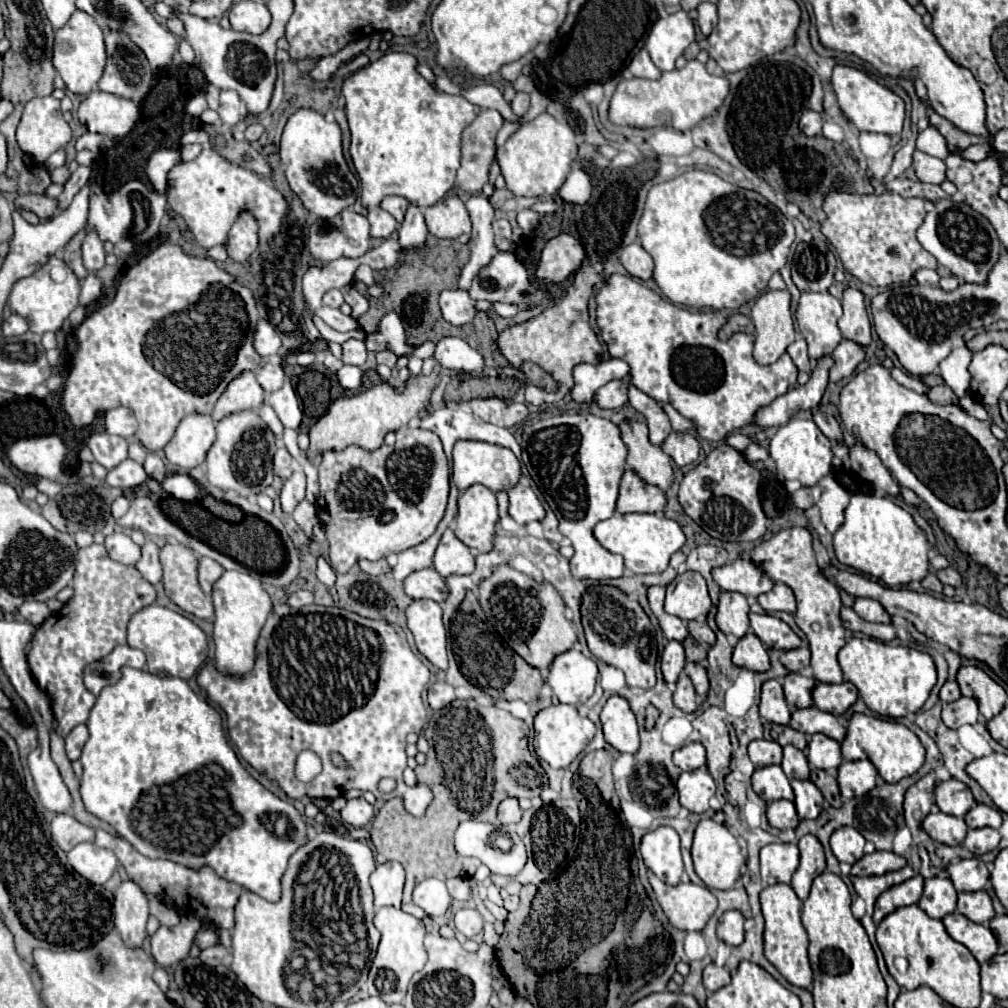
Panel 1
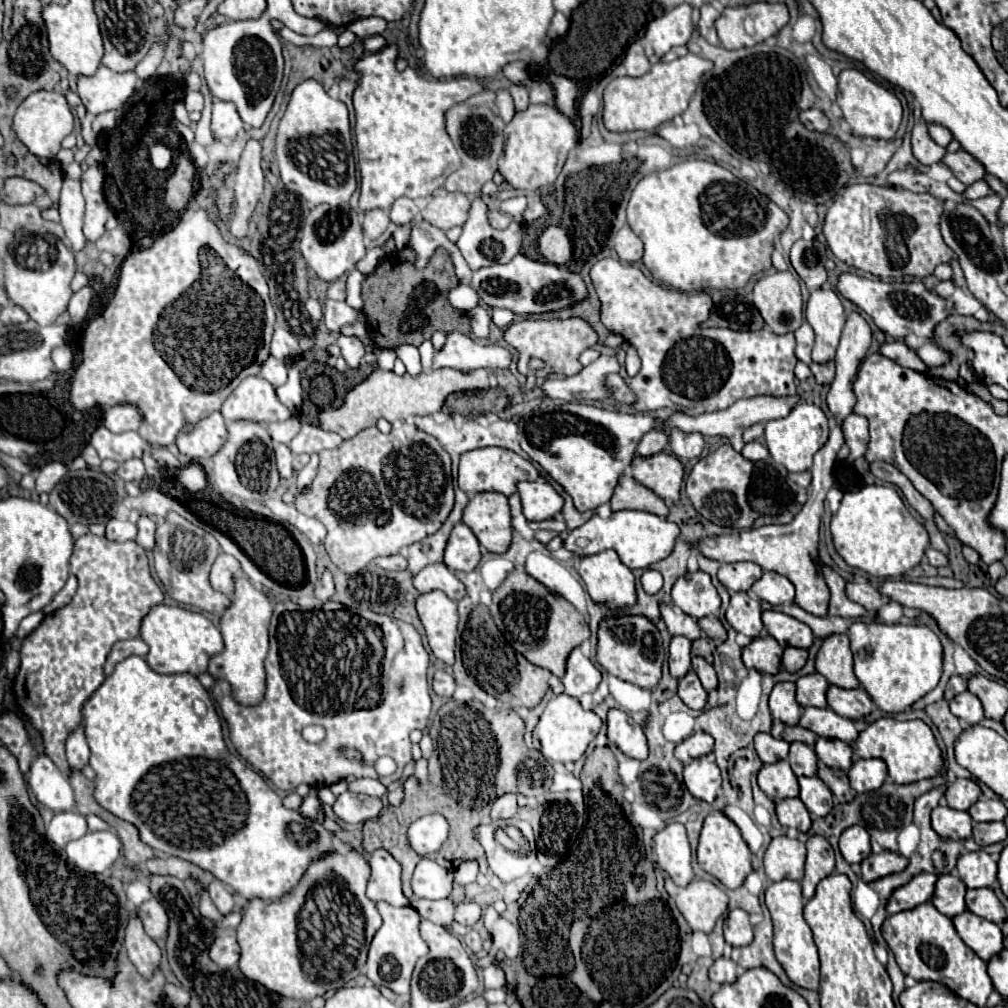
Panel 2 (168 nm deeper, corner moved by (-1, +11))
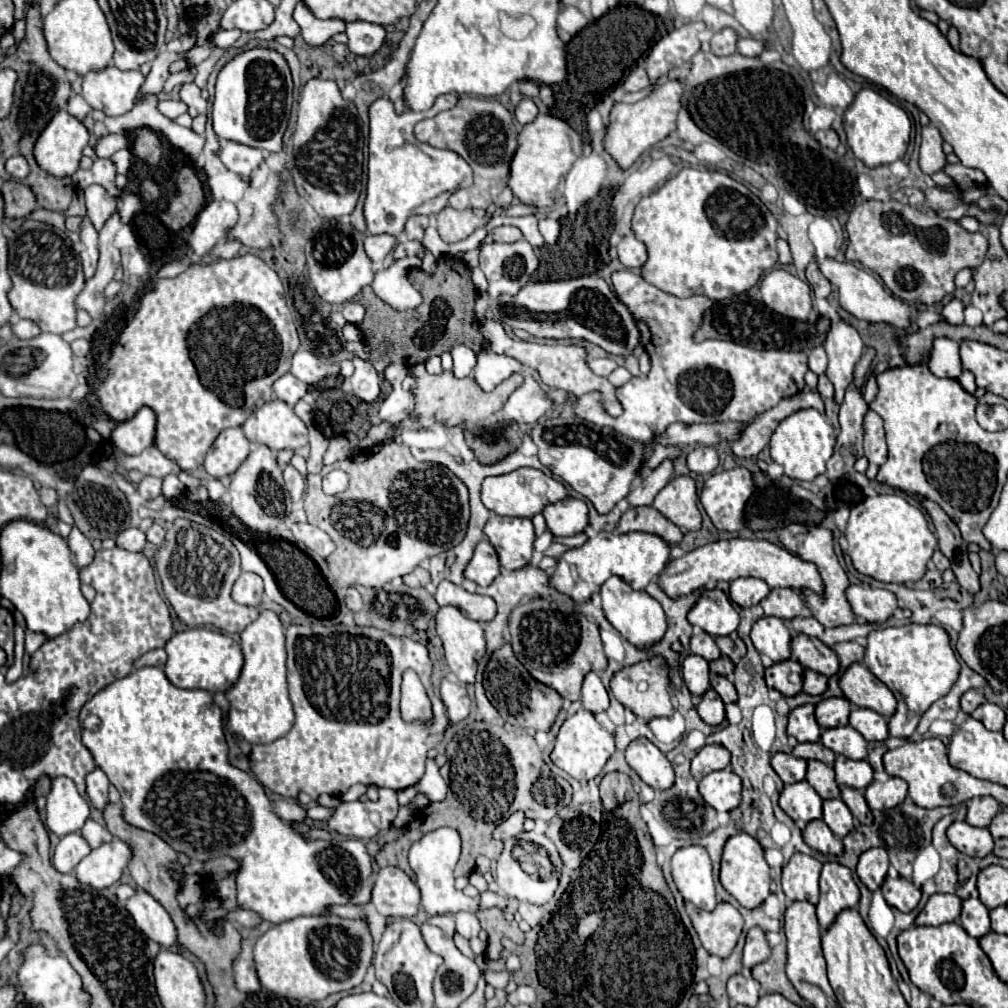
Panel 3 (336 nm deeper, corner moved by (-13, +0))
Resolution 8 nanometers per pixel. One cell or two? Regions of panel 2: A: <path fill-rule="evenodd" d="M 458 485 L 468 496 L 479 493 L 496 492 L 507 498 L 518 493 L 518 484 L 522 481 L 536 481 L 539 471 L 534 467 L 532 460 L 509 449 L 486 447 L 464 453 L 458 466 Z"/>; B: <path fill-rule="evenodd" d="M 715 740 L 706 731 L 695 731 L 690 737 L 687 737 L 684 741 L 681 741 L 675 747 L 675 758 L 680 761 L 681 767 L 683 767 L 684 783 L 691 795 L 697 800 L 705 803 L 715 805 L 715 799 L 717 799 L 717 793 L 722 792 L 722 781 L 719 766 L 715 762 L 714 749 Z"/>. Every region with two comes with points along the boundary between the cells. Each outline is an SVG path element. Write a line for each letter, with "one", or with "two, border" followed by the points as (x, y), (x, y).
A: one
B: two, border (711, 754), (708, 753), (694, 758), (683, 767)

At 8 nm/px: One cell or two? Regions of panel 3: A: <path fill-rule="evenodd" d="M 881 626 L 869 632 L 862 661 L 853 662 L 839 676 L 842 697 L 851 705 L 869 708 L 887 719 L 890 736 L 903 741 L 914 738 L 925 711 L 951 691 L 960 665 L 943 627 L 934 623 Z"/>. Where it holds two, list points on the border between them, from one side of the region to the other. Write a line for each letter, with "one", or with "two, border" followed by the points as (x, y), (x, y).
A: two, border (862, 660), (864, 665), (894, 697), (896, 702), (894, 712), (887, 719)

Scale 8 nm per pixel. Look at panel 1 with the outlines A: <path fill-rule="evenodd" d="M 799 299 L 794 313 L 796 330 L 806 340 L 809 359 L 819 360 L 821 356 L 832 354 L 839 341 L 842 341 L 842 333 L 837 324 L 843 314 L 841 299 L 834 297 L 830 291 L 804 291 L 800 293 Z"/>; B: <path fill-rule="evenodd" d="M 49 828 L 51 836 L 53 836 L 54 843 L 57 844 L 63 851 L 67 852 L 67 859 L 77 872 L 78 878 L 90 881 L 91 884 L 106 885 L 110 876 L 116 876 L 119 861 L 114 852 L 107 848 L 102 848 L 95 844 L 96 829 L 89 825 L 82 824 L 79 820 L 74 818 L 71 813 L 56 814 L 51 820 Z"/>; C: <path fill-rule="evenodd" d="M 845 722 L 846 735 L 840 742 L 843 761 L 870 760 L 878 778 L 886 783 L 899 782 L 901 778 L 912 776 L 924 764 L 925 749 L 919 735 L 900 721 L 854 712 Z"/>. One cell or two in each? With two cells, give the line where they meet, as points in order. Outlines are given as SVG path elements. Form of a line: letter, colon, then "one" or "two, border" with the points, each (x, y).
A: one
B: two, border (94, 843), (81, 841), (67, 852)
C: one

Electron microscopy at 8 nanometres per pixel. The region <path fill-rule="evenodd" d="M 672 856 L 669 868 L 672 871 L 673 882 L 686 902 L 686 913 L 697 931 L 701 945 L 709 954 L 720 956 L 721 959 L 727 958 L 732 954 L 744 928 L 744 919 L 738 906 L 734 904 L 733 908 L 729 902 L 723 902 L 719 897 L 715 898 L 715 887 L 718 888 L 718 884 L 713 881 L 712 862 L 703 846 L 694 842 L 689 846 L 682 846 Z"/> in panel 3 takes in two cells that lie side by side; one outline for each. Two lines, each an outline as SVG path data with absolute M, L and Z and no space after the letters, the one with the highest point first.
M694 842L682 846L672 856L669 868L673 882L685 902L702 910L715 909L720 898L715 898L715 887L718 888L718 884L713 881L712 862L707 850Z
M720 899L715 909L707 911L686 902L686 910L701 945L709 954L721 959L732 954L744 928L744 919L737 905L733 908L729 902Z

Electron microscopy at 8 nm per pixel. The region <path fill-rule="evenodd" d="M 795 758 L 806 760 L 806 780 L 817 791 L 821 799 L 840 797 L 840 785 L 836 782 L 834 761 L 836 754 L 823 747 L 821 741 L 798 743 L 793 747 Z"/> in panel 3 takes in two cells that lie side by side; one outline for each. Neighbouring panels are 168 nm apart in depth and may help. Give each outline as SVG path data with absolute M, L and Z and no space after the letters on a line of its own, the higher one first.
M821 741L798 743L793 747L792 755L803 760L819 760L828 766L834 766L836 754L823 747Z
M806 760L806 762L806 780L821 796L821 799L840 797L840 785L836 782L834 768L819 760Z

